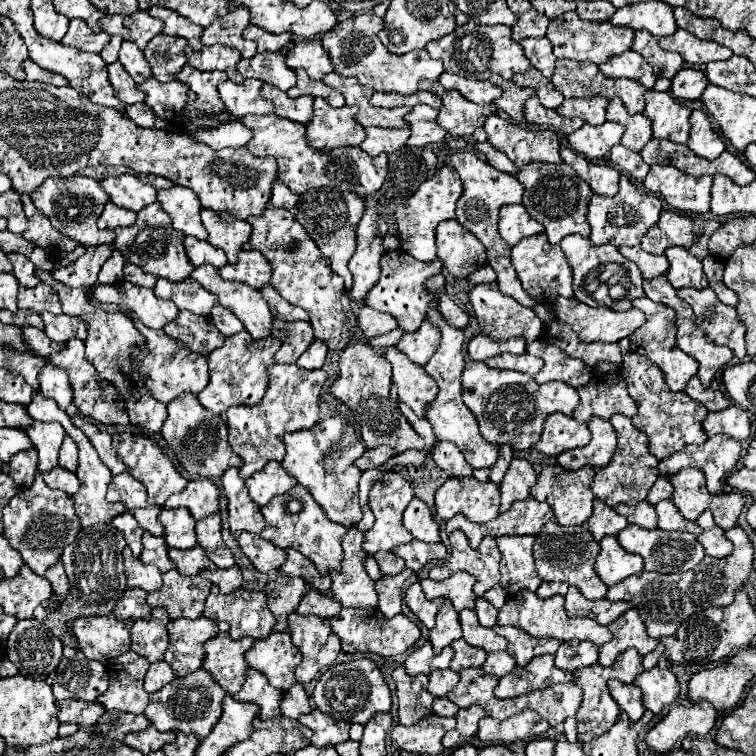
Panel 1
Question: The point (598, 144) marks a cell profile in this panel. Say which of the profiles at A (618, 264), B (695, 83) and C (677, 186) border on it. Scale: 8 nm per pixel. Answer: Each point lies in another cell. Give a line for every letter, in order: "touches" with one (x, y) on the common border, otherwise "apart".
A: apart
B: apart
C: apart

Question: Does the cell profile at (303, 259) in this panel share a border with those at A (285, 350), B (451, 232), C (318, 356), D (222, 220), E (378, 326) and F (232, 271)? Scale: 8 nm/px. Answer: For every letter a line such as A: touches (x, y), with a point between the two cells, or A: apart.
A: touches (312, 329)
B: apart
C: touches (323, 343)
D: touches (250, 232)
E: touches (357, 322)
F: touches (265, 259)

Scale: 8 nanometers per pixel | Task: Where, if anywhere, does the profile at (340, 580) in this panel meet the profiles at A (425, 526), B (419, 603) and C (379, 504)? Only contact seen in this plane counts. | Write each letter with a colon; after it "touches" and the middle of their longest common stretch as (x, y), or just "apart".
A: apart
B: apart
C: touches (362, 543)

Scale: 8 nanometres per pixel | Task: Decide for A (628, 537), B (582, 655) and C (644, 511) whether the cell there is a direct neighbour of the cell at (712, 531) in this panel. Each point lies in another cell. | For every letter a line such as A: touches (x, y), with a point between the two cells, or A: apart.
A: touches (701, 545)
B: apart
C: apart

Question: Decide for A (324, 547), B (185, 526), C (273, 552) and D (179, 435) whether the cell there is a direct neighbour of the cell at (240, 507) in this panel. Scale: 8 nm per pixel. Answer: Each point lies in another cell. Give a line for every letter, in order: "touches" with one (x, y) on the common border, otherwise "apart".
A: touches (263, 519)
B: apart
C: touches (248, 532)
D: touches (227, 469)

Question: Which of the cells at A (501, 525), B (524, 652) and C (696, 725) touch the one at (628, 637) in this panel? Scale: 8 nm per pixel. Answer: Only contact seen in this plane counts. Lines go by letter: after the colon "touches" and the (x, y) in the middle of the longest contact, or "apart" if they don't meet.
A: apart
B: apart
C: apart

